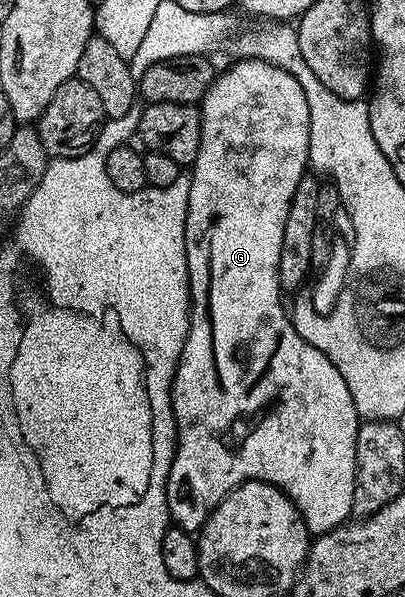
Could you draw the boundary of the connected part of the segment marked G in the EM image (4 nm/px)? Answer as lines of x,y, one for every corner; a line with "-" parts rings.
240,58
233,68
219,73
215,83
204,95
198,107
202,120
202,139
198,158
190,165
190,202
186,214
184,237
186,238
186,262
188,263
188,295
190,311
188,314
188,333
184,344
180,345
180,360
176,363
176,372
172,375
170,387
172,399
172,418
176,423
176,453
172,455
172,465
166,486
168,514
171,523
185,532
199,533
208,516
230,494
232,488
244,480
266,480
283,490
291,500
295,500
296,509
304,518
304,525
309,533
330,532
343,525
352,516
352,499
356,489
356,429
358,417
356,407
350,398
338,366
322,354
310,342
306,342
296,332
291,322
286,304
282,299
280,279
278,278
278,258
282,258
282,232
286,230
286,216
290,214
290,202
298,184
306,174
308,163
308,139
310,138
310,116
306,106
306,96
300,84
289,72
275,68
264,60

